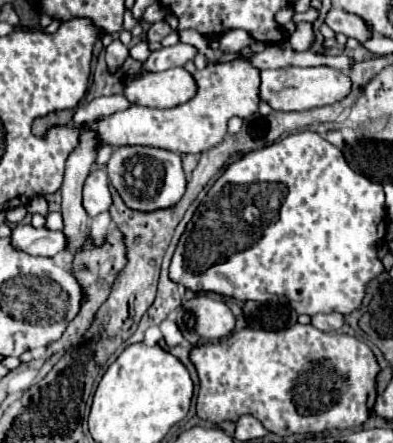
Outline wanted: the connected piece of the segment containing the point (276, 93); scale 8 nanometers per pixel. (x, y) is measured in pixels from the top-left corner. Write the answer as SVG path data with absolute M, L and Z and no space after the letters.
M320 66L320 68L280 68L280 70L262 70L262 86L260 86L260 98L268 102L274 110L280 112L304 112L328 104L336 104L342 98L346 98L352 90L350 78L334 68Z

